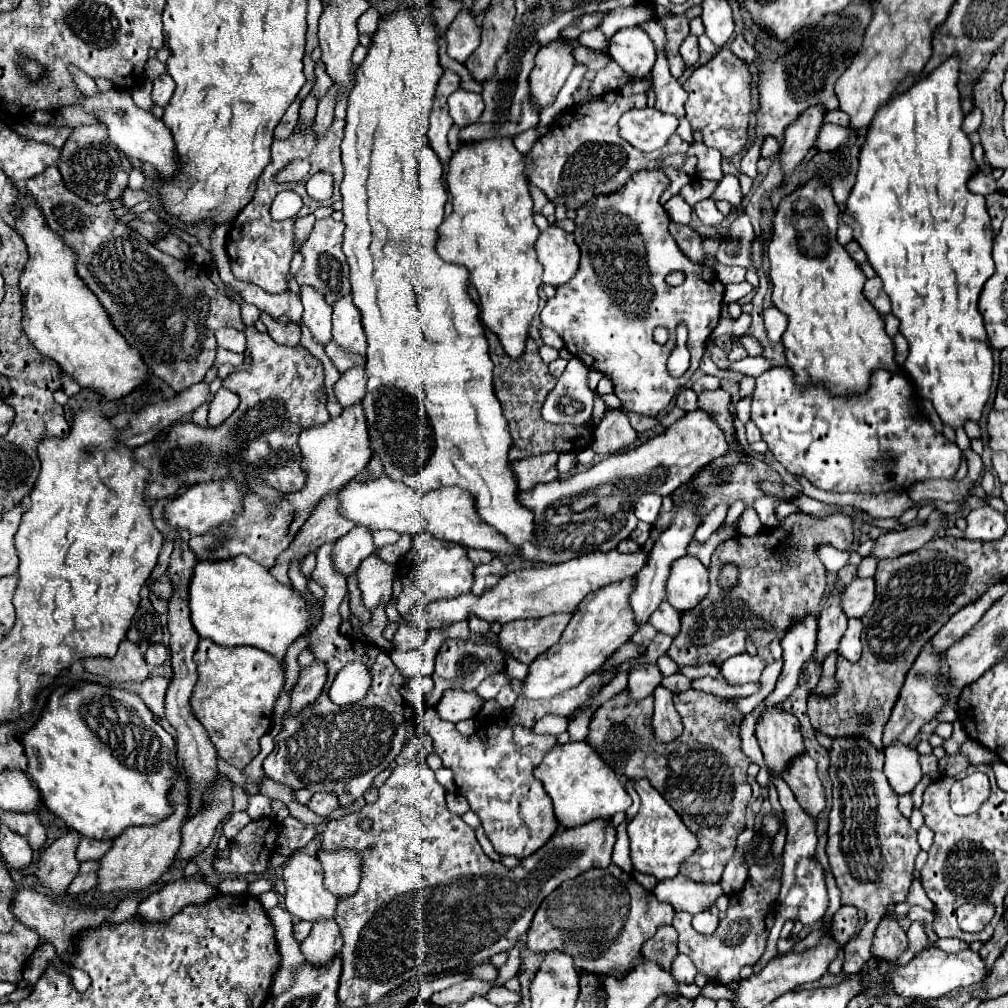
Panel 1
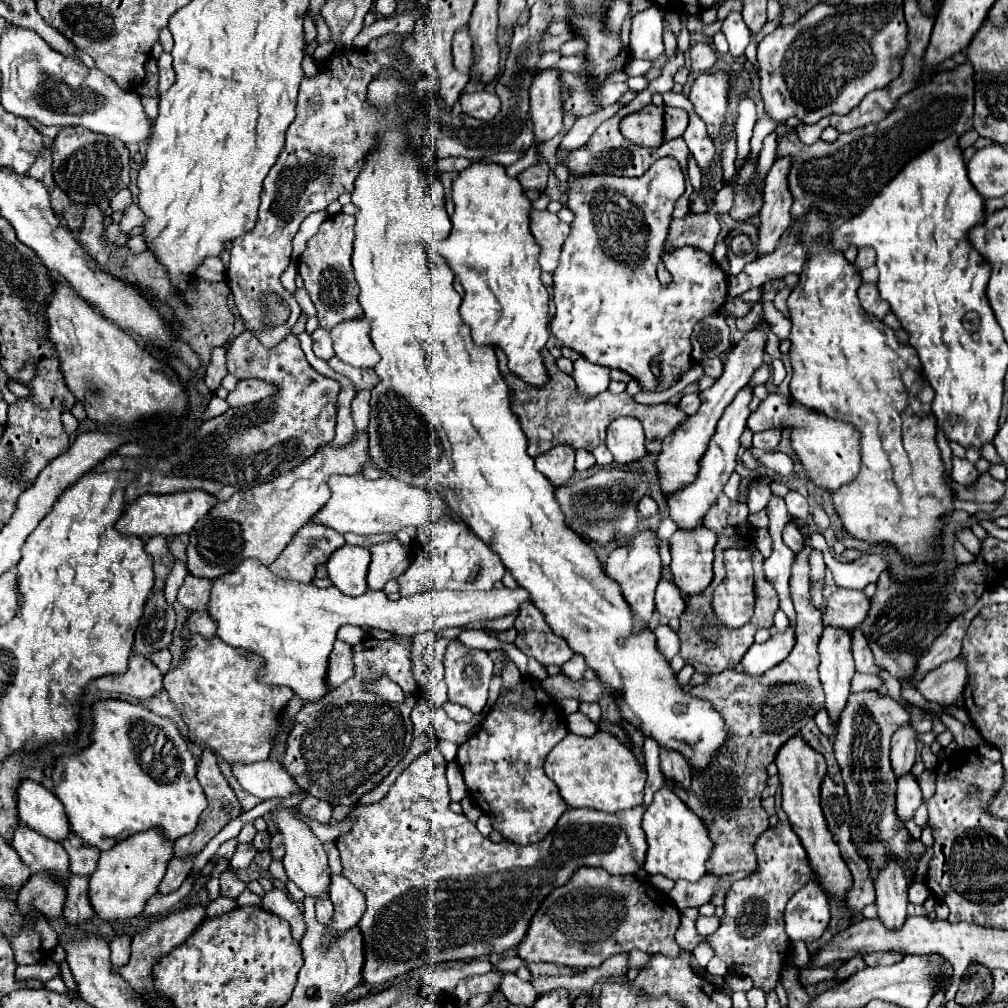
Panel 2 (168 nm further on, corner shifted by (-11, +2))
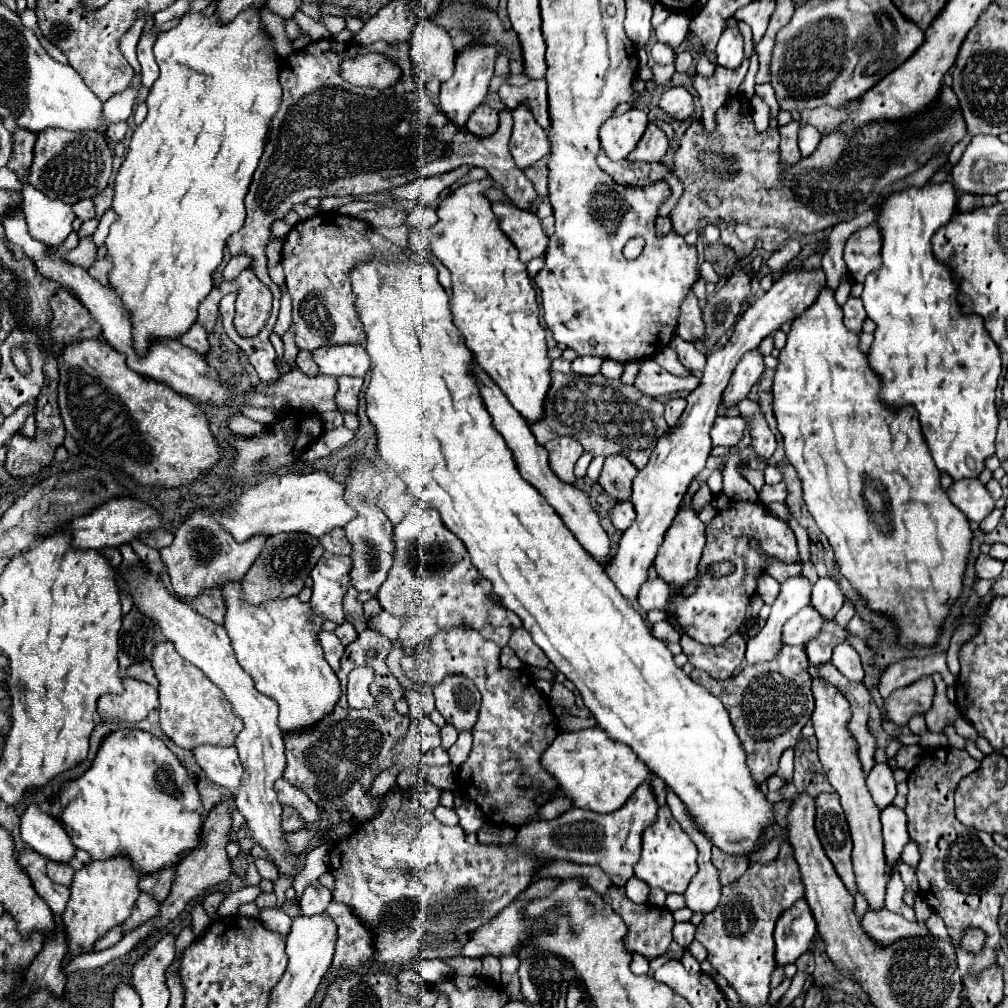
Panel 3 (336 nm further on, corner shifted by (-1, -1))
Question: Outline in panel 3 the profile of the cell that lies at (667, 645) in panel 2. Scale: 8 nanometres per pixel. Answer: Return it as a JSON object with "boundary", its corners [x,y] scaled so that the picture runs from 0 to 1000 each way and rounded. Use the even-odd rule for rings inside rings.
{"boundary":[[[665,617],[649,619],[649,621],[647,621],[647,629],[649,629],[653,635],[661,637],[661,639],[671,639],[671,637],[675,635],[675,625],[669,623]]]}

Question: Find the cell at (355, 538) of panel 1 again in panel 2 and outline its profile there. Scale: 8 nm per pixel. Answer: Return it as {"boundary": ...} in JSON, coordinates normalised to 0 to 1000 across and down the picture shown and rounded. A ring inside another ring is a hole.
{"boundary":[[[341,541],[333,545],[323,559],[325,574],[333,580],[341,590],[353,592],[359,590],[363,582],[363,568],[367,561],[367,547],[361,543]]]}

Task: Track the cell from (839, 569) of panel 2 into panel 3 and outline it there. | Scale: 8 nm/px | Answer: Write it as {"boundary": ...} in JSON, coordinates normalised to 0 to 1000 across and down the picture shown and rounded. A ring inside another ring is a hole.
{"boundary":[[[823,571],[812,573],[812,577],[806,583],[806,599],[812,607],[815,607],[815,611],[819,611],[819,615],[825,615],[829,611],[837,595],[839,591],[835,587],[833,577]]]}

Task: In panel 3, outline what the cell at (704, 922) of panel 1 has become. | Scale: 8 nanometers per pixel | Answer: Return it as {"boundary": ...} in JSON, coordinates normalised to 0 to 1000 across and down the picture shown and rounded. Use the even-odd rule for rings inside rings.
{"boundary":[[[677,915],[677,917],[669,919],[669,933],[677,940],[683,940],[688,931],[690,931],[690,919],[687,915]]]}

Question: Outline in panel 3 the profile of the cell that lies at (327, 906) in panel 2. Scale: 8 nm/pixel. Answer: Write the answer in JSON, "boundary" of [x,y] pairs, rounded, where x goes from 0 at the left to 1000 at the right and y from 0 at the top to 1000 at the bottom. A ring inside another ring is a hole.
{"boundary":[[[312,875],[310,879],[304,881],[296,899],[302,909],[312,909],[312,907],[319,907],[327,895],[329,895],[329,885],[321,881],[317,875]]]}

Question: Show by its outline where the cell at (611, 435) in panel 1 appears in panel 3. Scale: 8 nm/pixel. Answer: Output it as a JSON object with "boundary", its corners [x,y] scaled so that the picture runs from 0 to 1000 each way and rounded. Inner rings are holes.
{"boundary":[[[607,450],[601,454],[593,478],[605,492],[613,496],[623,496],[627,490],[627,476],[631,470],[631,462],[621,452]]]}

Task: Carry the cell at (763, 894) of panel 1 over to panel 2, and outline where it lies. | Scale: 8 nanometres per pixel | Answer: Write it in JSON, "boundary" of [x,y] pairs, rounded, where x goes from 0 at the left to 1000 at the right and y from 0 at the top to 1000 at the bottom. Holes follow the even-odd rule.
{"boundary":[[[774,814],[768,820],[762,820],[754,832],[750,834],[750,848],[752,848],[752,866],[730,874],[726,884],[720,886],[718,894],[718,910],[714,912],[714,920],[704,930],[696,930],[690,926],[690,902],[677,904],[677,916],[671,924],[671,936],[677,943],[688,943],[694,934],[702,934],[712,951],[716,951],[722,961],[730,967],[744,969],[748,979],[764,985],[770,979],[774,969],[774,961],[784,939],[784,932],[778,926],[778,898],[784,894],[786,886],[794,884],[806,870],[806,862],[802,856],[802,848],[786,824],[782,814]]]}

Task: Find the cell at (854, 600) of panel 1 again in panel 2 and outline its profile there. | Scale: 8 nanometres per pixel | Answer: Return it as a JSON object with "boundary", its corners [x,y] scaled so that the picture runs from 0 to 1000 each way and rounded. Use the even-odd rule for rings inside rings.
{"boundary":[[[829,584],[819,594],[819,604],[815,606],[815,620],[845,626],[849,620],[853,620],[853,616],[857,616],[861,602],[863,596],[857,592],[855,586]]]}

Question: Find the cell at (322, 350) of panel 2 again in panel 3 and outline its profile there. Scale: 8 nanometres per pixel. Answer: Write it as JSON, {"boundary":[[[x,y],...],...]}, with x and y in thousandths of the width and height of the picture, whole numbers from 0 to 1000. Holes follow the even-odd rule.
{"boundary":[[[298,347],[296,353],[294,353],[294,361],[296,361],[296,365],[298,365],[300,369],[304,369],[306,373],[313,373],[313,371],[315,371],[315,361],[312,359],[308,347]]]}

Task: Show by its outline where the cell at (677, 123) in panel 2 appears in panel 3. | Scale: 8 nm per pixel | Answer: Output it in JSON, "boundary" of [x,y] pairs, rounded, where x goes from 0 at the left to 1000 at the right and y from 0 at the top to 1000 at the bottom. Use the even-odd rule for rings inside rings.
{"boundary":[[[649,121],[643,123],[641,133],[633,141],[633,147],[625,151],[623,159],[635,159],[635,161],[645,161],[645,159],[655,159],[663,149],[663,137],[655,125]]]}

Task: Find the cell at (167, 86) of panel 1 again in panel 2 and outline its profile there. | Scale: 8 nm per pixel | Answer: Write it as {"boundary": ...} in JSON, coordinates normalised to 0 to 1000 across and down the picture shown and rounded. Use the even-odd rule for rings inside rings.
{"boundary":[[[161,53],[159,59],[157,59],[157,74],[159,74],[159,84],[157,84],[157,90],[159,92],[165,92],[171,82],[173,82],[173,68],[171,68],[171,57],[169,53]]]}

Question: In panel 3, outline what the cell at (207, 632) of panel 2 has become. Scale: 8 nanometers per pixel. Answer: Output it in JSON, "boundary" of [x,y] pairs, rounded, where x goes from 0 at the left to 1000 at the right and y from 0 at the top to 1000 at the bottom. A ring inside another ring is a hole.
{"boundary":[[[135,563],[129,571],[125,571],[125,575],[129,577],[129,583],[133,589],[133,599],[139,601],[139,605],[159,621],[159,627],[175,641],[177,649],[181,649],[183,655],[196,661],[224,688],[224,692],[228,694],[228,698],[232,702],[232,708],[240,712],[242,724],[234,732],[234,742],[236,742],[236,750],[244,762],[244,768],[242,768],[240,780],[234,788],[236,790],[234,802],[244,812],[244,817],[250,825],[250,831],[266,845],[266,849],[270,851],[276,865],[280,869],[286,869],[292,873],[300,865],[298,847],[288,843],[288,837],[284,833],[284,825],[280,821],[280,798],[276,796],[274,786],[270,782],[272,774],[276,774],[280,770],[282,760],[284,760],[282,734],[280,734],[280,724],[276,720],[276,698],[268,690],[258,688],[252,683],[250,673],[240,665],[240,661],[236,659],[236,655],[230,647],[228,633],[226,633],[222,621],[212,619],[204,611],[196,609],[190,601],[187,601],[185,597],[171,591],[165,585],[165,581],[161,579],[161,575],[153,573],[149,567],[143,567],[141,563]]]}

